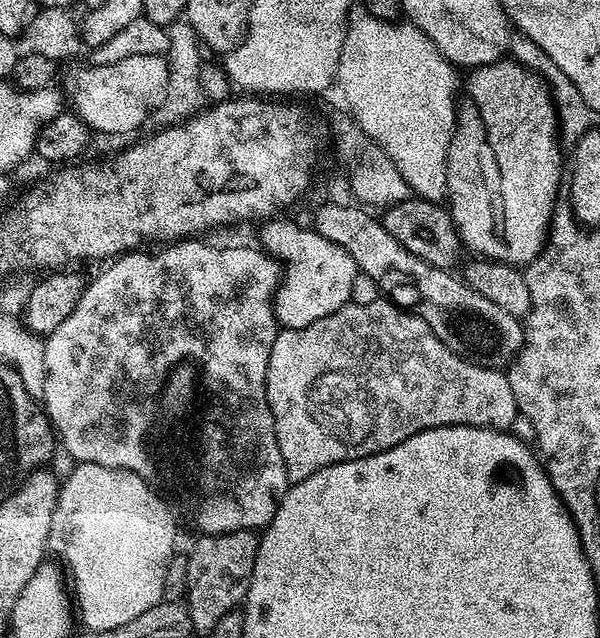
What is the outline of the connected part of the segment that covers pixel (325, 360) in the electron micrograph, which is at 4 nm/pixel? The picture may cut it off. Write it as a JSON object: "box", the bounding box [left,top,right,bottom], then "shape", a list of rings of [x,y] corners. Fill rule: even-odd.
{"box":[265,299,519,482],"shape":[[[388,299],[385,300],[369,300],[366,304],[350,302],[339,310],[335,310],[335,314],[327,314],[327,318],[319,318],[319,322],[311,322],[311,326],[286,328],[278,331],[275,342],[271,346],[265,393],[275,426],[275,438],[279,442],[279,454],[283,454],[283,466],[287,470],[290,481],[296,482],[311,478],[311,474],[332,464],[358,460],[364,456],[374,456],[383,450],[391,450],[395,446],[399,446],[399,442],[403,442],[423,430],[431,430],[439,426],[475,426],[476,428],[498,430],[509,430],[514,427],[512,425],[513,419],[518,419],[519,416],[517,403],[515,402],[515,394],[511,394],[511,382],[508,375],[502,369],[485,368],[482,364],[475,364],[472,360],[466,360],[465,357],[455,354],[435,335],[423,317],[390,302]]]}

